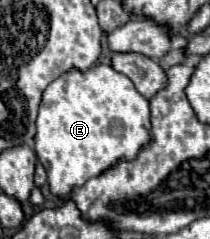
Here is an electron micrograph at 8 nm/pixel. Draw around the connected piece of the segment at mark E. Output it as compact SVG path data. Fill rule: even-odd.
M112 52L112 66L96 64L86 72L68 70L50 82L42 92L34 136L34 150L46 168L50 192L68 200L74 186L86 184L122 158L134 160L138 150L152 140L146 98L152 98L164 86L166 72L158 62L136 52Z

